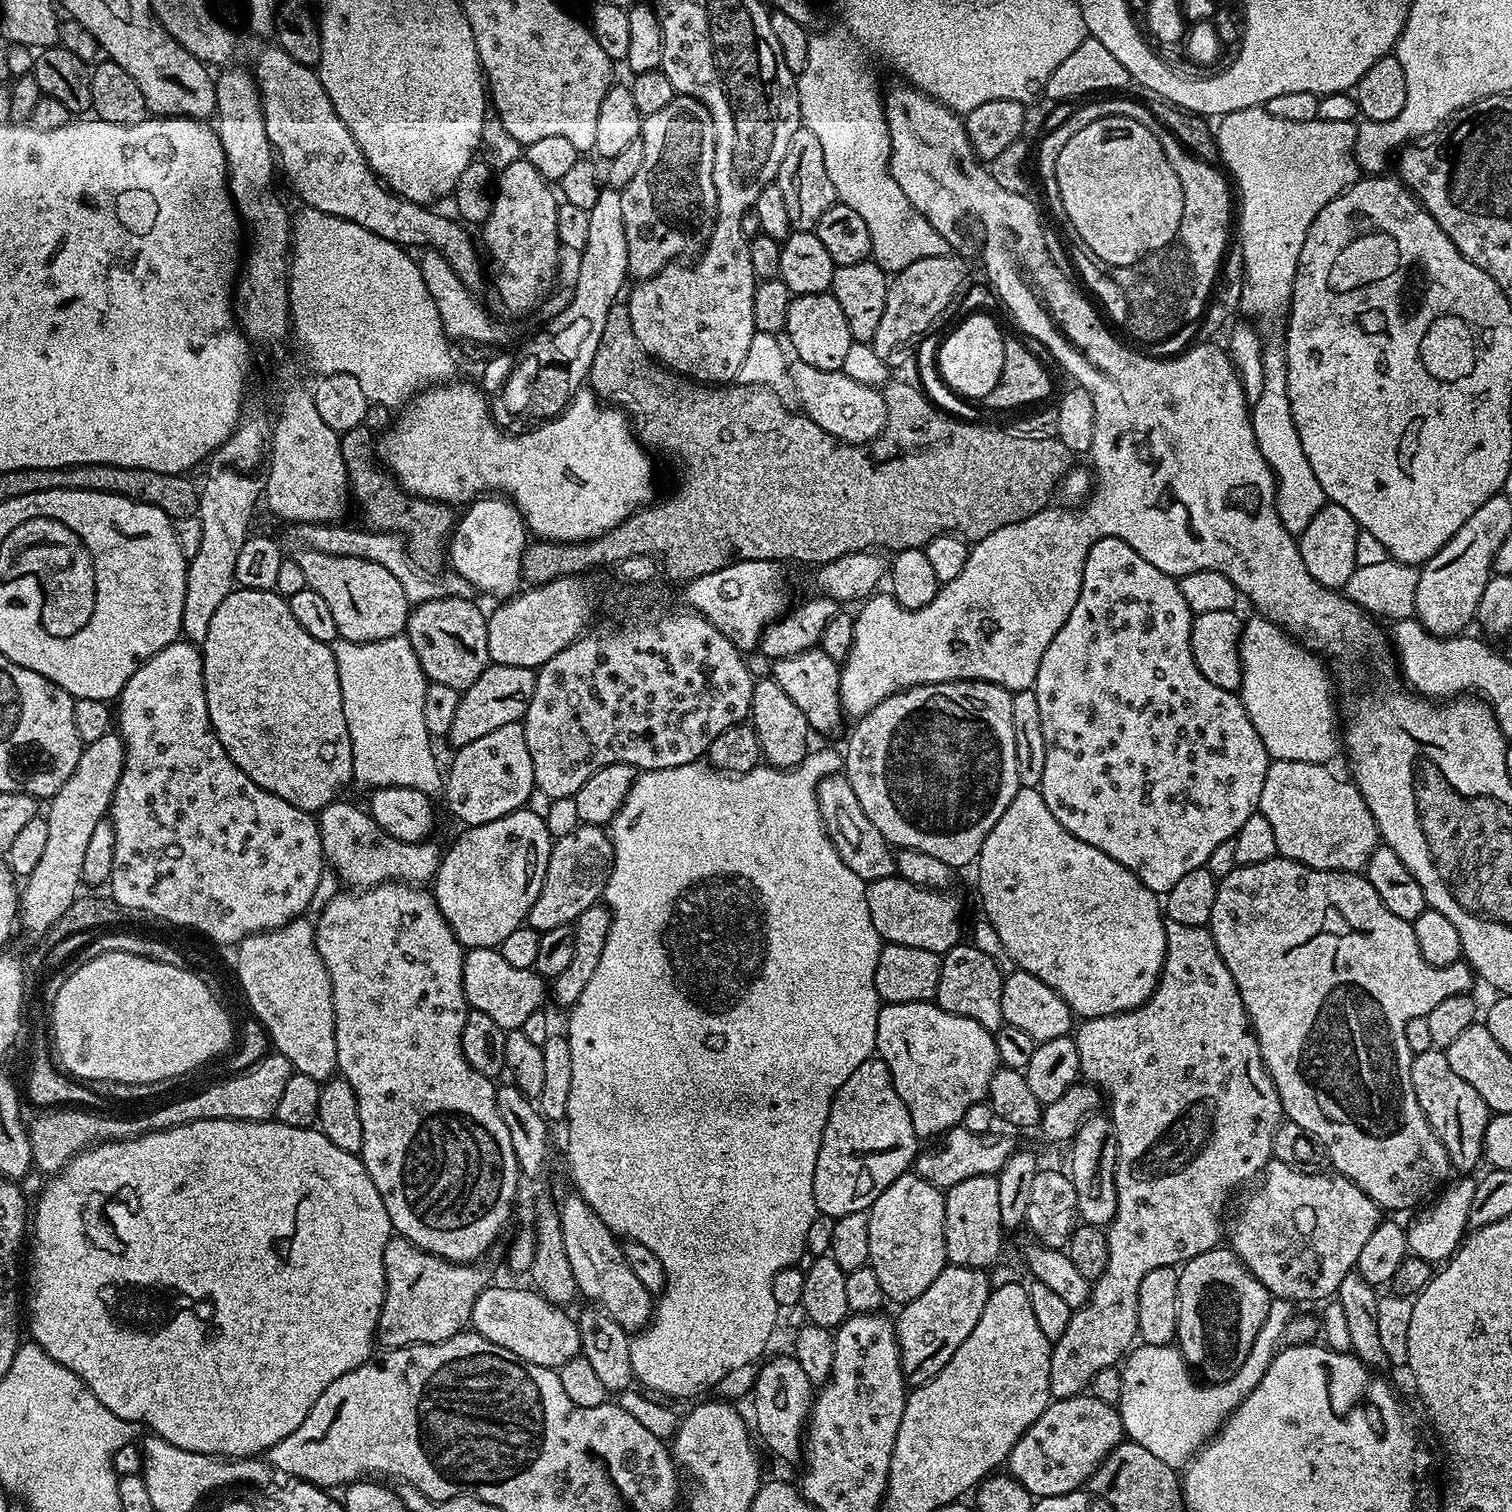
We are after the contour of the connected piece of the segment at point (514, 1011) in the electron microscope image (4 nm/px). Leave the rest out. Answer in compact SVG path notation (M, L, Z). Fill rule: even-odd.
M469 948L465 951L462 986L469 1009L494 1018L494 1022L506 1030L523 1029L526 1018L545 1007L544 1000L546 1004L550 992L545 977L530 968L510 966L495 948Z

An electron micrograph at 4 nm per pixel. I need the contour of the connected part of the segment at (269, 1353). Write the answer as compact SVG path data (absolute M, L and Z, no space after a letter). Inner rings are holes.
M199 1120L180 1124L177 1128L161 1128L158 1132L145 1132L143 1136L131 1136L128 1140L105 1140L94 1144L90 1148L79 1152L73 1160L68 1161L62 1172L55 1173L52 1180L44 1188L40 1201L34 1204L34 1215L30 1220L31 1233L30 1248L32 1244L32 1265L26 1268L26 1332L30 1335L31 1343L36 1344L54 1362L74 1370L82 1382L110 1410L110 1414L118 1414L118 1418L128 1420L131 1424L148 1427L149 1433L162 1437L166 1442L178 1446L182 1450L190 1450L194 1454L206 1454L221 1458L256 1458L267 1453L269 1448L282 1442L310 1414L310 1406L318 1402L322 1390L330 1386L342 1374L362 1366L373 1355L372 1344L377 1335L377 1324L384 1301L384 1255L386 1254L386 1242L392 1239L394 1233L390 1214L386 1214L386 1206L382 1203L382 1194L378 1194L378 1186L370 1178L363 1160L355 1152L338 1150L330 1138L326 1138L315 1127L295 1128L279 1122L265 1122L262 1120Z

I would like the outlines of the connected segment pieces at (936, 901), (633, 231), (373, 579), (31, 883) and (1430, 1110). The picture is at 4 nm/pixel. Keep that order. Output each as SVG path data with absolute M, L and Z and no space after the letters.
M895 875L868 884L866 906L870 906L870 922L874 922L881 941L943 954L962 940L960 900L952 894L939 888L923 888Z
M677 95L671 104L662 106L658 114L650 114L643 117L640 125L640 139L644 142L646 154L642 161L642 167L638 170L638 175L630 181L630 186L626 186L620 192L622 198L622 222L626 222L626 254L628 255L628 274L633 281L639 282L648 280L656 272L662 271L664 265L669 262L680 262L685 258L695 257L704 251L704 245L708 243L712 233L711 225L716 211L716 191L714 190L714 150L716 149L716 131L714 122L710 114L704 109L704 105L695 100L693 96Z
M307 547L299 551L294 558L306 577L307 588L329 604L334 623L338 625L339 639L365 644L394 638L407 629L410 603L401 583L384 566L366 558L338 557Z
M115 731L107 732L104 737L81 747L74 774L70 774L70 778L62 782L62 790L55 792L47 801L46 847L38 866L34 866L34 874L27 876L20 888L18 924L33 938L44 936L46 930L50 930L50 926L54 926L54 922L58 922L58 918L70 910L81 891L80 875L86 846L94 826L98 826L98 822L109 815L112 795L118 786L118 778L122 778L123 769L124 740Z
M1443 1051L1418 1054L1412 1056L1410 1062L1412 1069L1407 1069L1406 1075L1414 1086L1418 1106L1422 1106L1434 1134L1446 1150L1449 1165L1453 1169L1461 1168L1461 1173L1471 1173L1471 1168L1481 1163L1484 1155L1484 1135L1490 1119L1490 1109L1486 1102L1482 1102L1482 1094L1478 1094L1470 1082L1462 1082L1462 1078L1450 1070L1450 1062Z

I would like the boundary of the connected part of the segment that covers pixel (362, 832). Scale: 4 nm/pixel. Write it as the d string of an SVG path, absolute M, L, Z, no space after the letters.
M344 803L326 805L318 814L318 823L324 859L331 871L343 883L344 880L348 883L345 885L356 890L389 882L424 886L427 880L429 883L435 877L440 868L441 849L436 849L432 842L402 842L386 834L386 830L382 830L382 826L378 826L378 822L374 822L365 809L363 812L352 804Z

